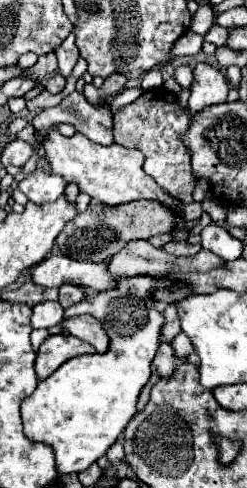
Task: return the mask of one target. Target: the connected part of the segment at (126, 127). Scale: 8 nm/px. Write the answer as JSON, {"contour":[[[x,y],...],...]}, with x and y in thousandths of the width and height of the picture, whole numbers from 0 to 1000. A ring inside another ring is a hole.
{"contour":[[[640,178],[583,186],[543,211],[494,219],[462,236],[462,293],[534,301],[583,314],[583,350],[632,367],[632,375],[672,387],[729,416],[777,416],[777,391],[802,375],[769,334],[769,309],[737,289],[737,277],[769,260],[769,244],[729,219],[713,195],[680,182]]]}

